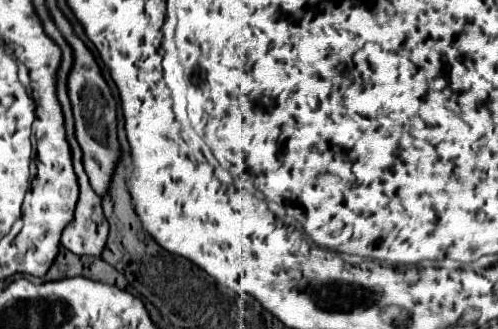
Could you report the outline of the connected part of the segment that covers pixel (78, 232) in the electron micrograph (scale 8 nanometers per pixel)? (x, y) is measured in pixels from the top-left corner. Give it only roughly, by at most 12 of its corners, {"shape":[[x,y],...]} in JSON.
{"shape":[[67,126],[79,200],[61,244],[77,256],[99,256],[109,224],[89,186],[81,150]]}

